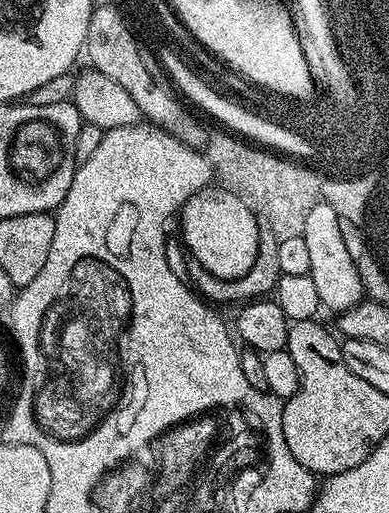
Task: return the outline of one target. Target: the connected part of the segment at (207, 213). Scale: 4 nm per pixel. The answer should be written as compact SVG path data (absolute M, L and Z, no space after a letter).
M206 188L192 194L181 207L180 218L184 249L208 272L233 279L243 277L255 263L262 227L247 202L231 189Z

